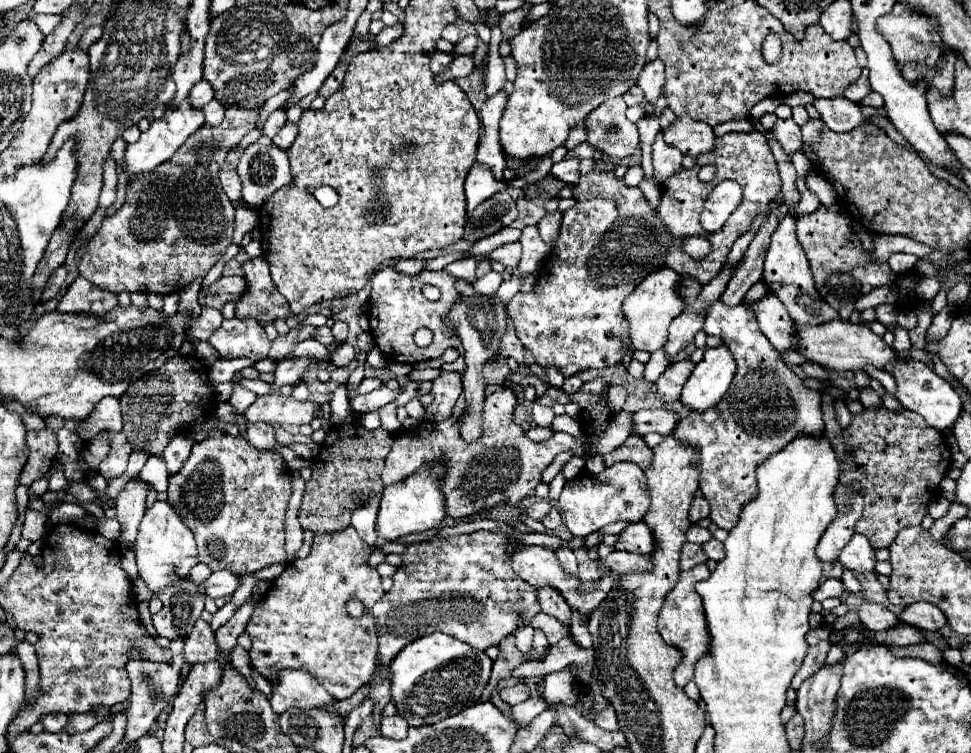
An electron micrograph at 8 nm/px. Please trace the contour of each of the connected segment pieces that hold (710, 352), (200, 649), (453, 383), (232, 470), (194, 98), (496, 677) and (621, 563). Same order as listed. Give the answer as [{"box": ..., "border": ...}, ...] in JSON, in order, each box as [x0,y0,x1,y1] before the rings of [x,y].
[{"box":[682,345,736,413],"border":[[[722,345],[716,349],[706,349],[702,361],[694,367],[682,389],[682,405],[704,413],[706,409],[718,407],[736,371],[736,361],[732,353]]]},{"box":[182,619,220,665],"border":[[[202,619],[196,621],[194,631],[186,639],[182,657],[190,665],[194,665],[194,663],[208,663],[208,661],[220,659],[220,649],[218,649],[214,631],[210,629],[210,625],[206,621],[202,621]]]},{"box":[426,371,462,419],"border":[[[442,371],[436,379],[432,379],[430,393],[434,395],[434,403],[426,409],[426,419],[446,419],[462,393],[462,375],[458,371]]]},{"box":[168,435,290,573],"border":[[[232,435],[206,439],[194,443],[190,459],[178,475],[170,477],[168,483],[168,503],[194,533],[198,543],[198,561],[208,565],[212,571],[254,573],[286,559],[284,513],[290,499],[290,469],[278,453],[258,451],[250,441]]]},{"box":[190,81,214,109],"border":[[[200,81],[198,85],[194,85],[194,89],[190,91],[190,105],[194,109],[202,109],[210,99],[214,99],[214,91],[210,89],[208,81]]]},{"box":[480,633,526,701],"border":[[[514,633],[508,635],[506,639],[502,639],[498,647],[500,647],[500,655],[498,655],[498,659],[494,661],[490,681],[488,681],[488,685],[486,685],[480,701],[490,701],[490,697],[492,697],[494,691],[502,691],[502,689],[498,687],[498,681],[512,677],[512,671],[526,661],[526,655],[516,647],[516,637],[514,637]]]},{"box":[598,551,650,573],"border":[[[612,551],[608,557],[598,559],[600,569],[608,569],[614,573],[626,573],[626,571],[646,571],[650,569],[648,555],[634,555],[626,551]]]}]

